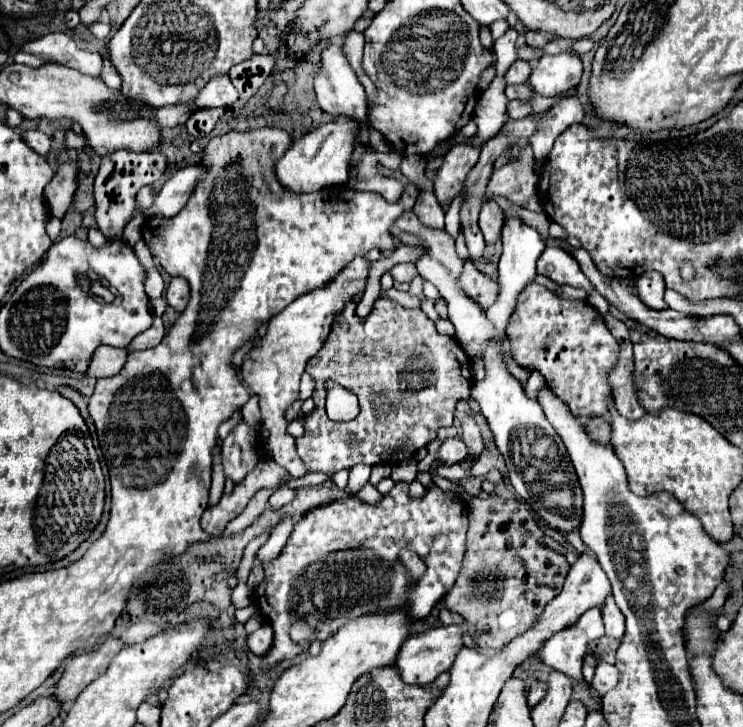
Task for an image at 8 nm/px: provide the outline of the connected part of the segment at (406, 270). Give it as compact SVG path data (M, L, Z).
M398 263L390 269L390 275L394 277L394 281L412 281L412 277L416 275L416 265L414 263Z

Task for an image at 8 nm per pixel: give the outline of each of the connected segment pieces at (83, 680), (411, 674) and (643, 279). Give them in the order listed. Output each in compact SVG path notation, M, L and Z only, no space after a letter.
M108 637L96 651L92 653L84 653L84 655L76 655L68 665L66 671L62 673L60 681L54 687L54 699L60 705L72 703L82 689L92 683L96 677L100 677L110 661L114 659L114 655L124 647L124 643L116 637Z
M462 621L462 625L432 627L428 631L422 631L422 633L408 637L408 641L404 641L404 647L400 647L400 653L398 653L398 659L396 659L396 667L402 675L402 679L406 683L426 685L426 683L434 681L440 673L448 671L452 667L456 655L464 647L464 641L462 641L464 631L468 631L468 621Z
M658 271L642 273L636 281L636 287L638 287L638 295L646 307L658 309L658 311L666 309L666 303L664 303L665 281Z

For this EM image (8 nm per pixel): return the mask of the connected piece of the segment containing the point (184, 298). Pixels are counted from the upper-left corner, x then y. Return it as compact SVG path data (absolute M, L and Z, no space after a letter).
M172 279L168 289L166 289L166 303L176 311L176 313L182 313L188 305L188 299L190 299L190 287L184 279Z

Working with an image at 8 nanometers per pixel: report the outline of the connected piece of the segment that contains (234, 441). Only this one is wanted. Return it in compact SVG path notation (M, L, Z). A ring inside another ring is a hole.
M244 421L230 431L230 435L222 441L222 467L226 479L240 483L260 461L258 457L258 435Z

